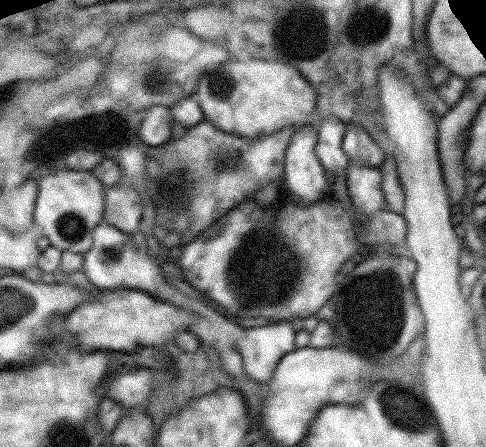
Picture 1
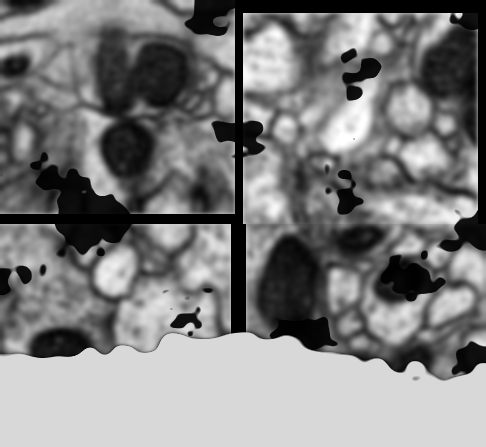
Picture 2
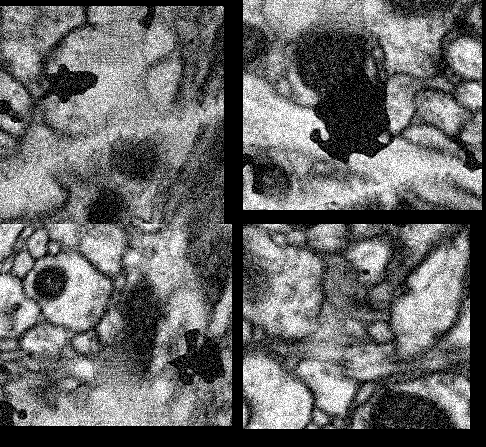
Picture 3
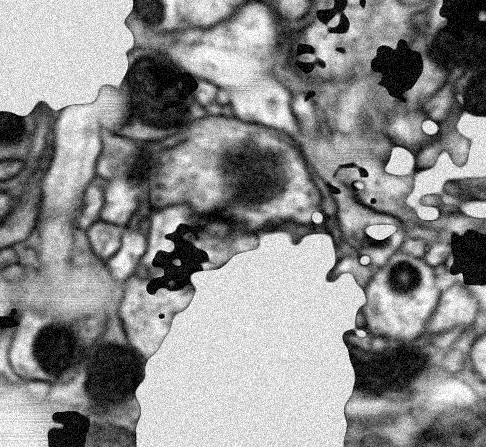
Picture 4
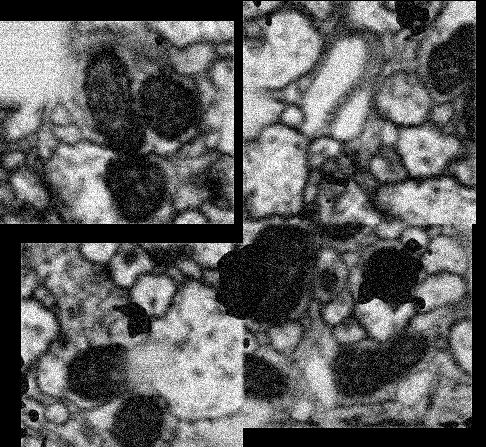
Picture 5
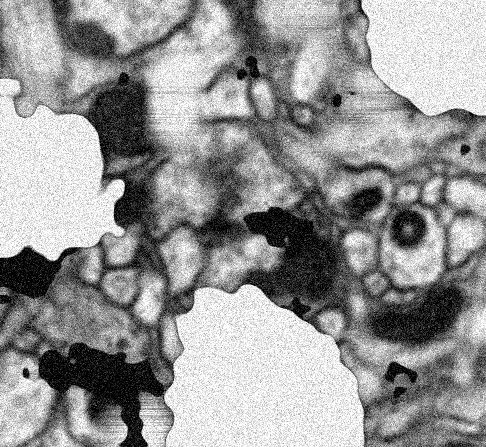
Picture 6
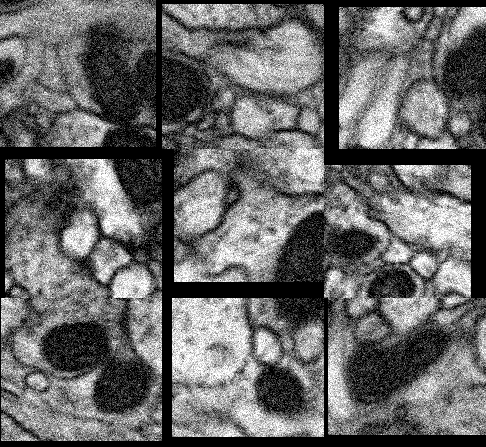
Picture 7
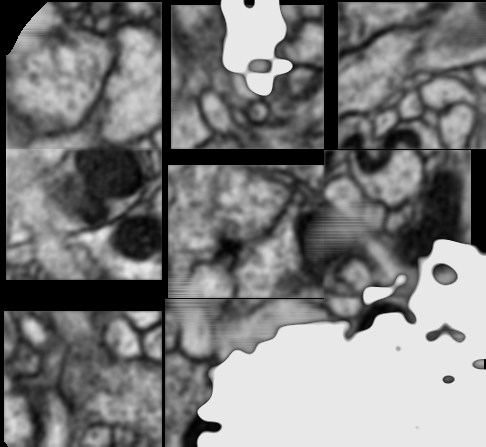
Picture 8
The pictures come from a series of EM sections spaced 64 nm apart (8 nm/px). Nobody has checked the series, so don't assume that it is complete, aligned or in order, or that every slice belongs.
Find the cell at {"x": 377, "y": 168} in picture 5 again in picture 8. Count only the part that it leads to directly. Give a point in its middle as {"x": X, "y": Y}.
{"x": 300, "y": 79}

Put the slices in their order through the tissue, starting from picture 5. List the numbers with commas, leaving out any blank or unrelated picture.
5, 7, 2, 8, 6, 4, 1, 3

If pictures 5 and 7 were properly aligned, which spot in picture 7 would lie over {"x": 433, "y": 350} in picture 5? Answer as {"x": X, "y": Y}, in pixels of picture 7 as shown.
{"x": 455, "y": 348}

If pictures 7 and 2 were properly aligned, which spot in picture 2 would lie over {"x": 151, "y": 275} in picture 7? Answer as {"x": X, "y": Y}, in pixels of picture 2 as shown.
{"x": 139, "y": 257}

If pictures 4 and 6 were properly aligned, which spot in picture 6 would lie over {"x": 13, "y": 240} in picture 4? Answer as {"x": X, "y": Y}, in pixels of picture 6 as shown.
{"x": 30, "y": 318}

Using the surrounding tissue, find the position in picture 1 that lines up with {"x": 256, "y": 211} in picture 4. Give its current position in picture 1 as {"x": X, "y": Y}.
{"x": 244, "y": 233}

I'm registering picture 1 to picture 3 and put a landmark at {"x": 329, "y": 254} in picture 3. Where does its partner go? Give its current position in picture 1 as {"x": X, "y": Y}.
{"x": 153, "y": 420}

